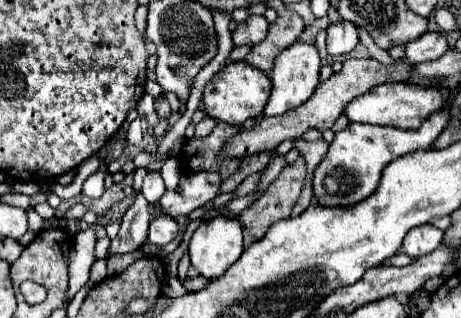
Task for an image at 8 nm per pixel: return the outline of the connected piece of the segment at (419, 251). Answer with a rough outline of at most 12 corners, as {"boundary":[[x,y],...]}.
{"boundary":[[435,225],[413,227],[403,253],[419,259],[443,241]]}

